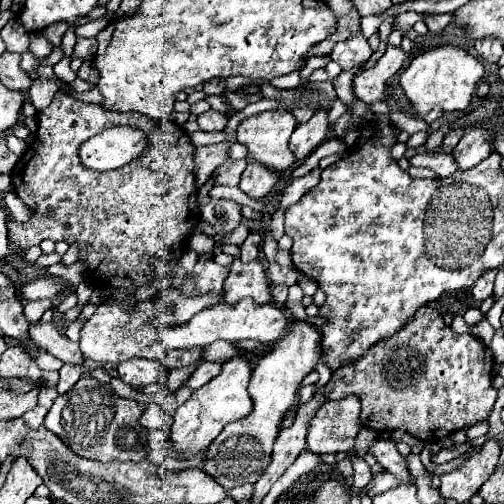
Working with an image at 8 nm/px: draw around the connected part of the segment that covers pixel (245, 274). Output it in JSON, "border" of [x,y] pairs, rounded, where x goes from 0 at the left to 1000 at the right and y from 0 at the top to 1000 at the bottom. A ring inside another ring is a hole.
{"border":[[[466,512],[442,571],[450,603],[470,603],[482,591],[502,591],[506,603],[534,603],[542,591],[530,532],[518,516],[478,524],[478,516]]]}

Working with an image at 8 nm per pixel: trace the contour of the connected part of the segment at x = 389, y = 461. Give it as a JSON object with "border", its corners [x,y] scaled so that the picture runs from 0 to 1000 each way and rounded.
{"border":[[[752,873],[752,881],[736,877],[728,897],[740,901],[760,929],[772,929],[772,937],[808,937],[804,909],[788,897],[788,889],[776,873]]]}

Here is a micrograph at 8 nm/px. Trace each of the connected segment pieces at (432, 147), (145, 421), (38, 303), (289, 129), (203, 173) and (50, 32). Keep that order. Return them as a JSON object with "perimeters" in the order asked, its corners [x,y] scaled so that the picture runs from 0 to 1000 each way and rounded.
{"perimeters":[[[[875,258],[855,262],[855,266],[851,266],[851,274],[847,274],[847,282],[843,282],[843,298],[847,298],[847,306],[859,306],[859,302],[875,290],[879,274],[883,274],[883,266],[879,266]]],[[[292,798],[292,802],[288,802],[288,813],[284,813],[284,821],[280,821],[280,841],[284,841],[288,849],[323,853],[323,849],[335,849],[339,825],[327,821],[327,813],[323,813],[312,798]]],[[[99,593],[60,597],[48,607],[48,625],[58,639],[73,639],[87,619],[99,611]]],[[[534,218],[534,222],[518,222],[506,230],[486,234],[474,254],[470,254],[470,282],[490,290],[494,298],[494,317],[506,317],[522,329],[530,329],[542,341],[562,341],[573,337],[585,325],[585,310],[573,298],[573,274],[585,258],[585,234],[577,222],[569,218]]],[[[466,278],[423,286],[423,290],[399,290],[387,298],[387,337],[391,337],[391,369],[403,369],[407,357],[423,345],[423,337],[450,313],[450,294]]],[[[115,44],[89,56],[83,62],[83,67],[107,91],[119,91],[125,69],[129,67],[135,56],[137,56],[137,50],[133,46]]]]}

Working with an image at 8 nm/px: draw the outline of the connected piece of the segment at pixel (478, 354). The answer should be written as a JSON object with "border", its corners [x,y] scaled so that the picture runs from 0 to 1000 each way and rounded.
{"border":[[[839,607],[823,619],[819,635],[812,635],[780,671],[752,675],[716,710],[665,734],[653,762],[645,766],[645,778],[653,794],[708,782],[716,790],[716,837],[724,849],[740,849],[744,857],[804,849],[831,873],[855,881],[879,873],[911,849],[931,849],[954,829],[970,825],[986,794],[986,774],[974,766],[978,722],[978,698],[946,667],[895,659],[867,615],[859,615],[855,607]]]}

